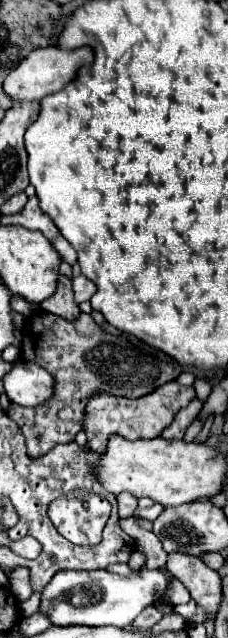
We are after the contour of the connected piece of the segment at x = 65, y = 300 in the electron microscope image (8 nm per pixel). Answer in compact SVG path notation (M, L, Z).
M61 276L61 278L59 278L57 292L55 292L51 298L47 298L47 300L41 304L41 308L43 308L45 312L51 312L51 314L55 314L55 316L61 316L61 318L65 318L65 320L69 320L69 322L77 320L79 314L81 314L81 310L79 310L79 304L73 300L71 280L65 278L65 276Z

